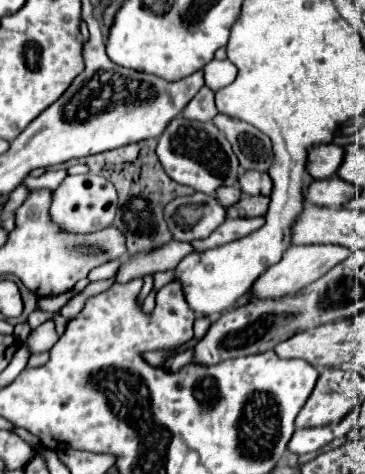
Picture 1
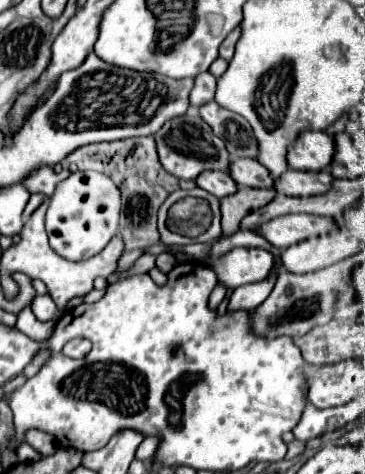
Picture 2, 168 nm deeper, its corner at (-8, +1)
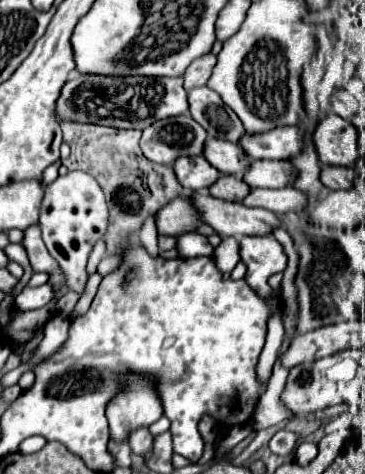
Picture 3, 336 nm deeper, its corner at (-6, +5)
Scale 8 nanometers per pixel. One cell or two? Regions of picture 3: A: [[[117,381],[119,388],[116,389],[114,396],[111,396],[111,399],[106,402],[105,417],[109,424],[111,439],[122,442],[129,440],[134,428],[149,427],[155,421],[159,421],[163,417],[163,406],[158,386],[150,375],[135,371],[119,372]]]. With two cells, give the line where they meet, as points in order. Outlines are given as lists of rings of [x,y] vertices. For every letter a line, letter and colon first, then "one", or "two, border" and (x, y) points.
A: one

